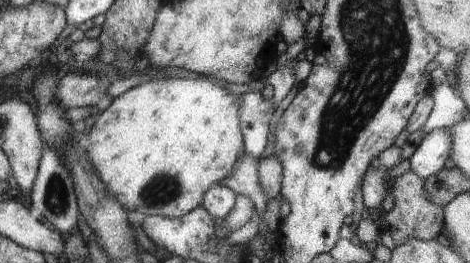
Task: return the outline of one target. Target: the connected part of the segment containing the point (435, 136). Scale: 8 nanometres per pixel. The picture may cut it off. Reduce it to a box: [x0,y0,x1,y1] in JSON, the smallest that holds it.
[409,128,452,179]

